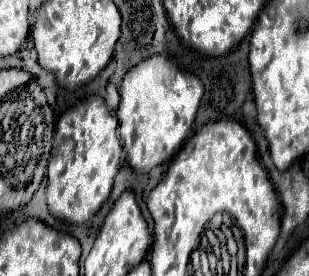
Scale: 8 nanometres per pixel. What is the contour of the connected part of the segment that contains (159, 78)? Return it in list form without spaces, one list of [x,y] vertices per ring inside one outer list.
[[[154,54],[126,72],[118,92],[120,106],[116,116],[128,164],[136,172],[148,172],[154,166],[172,160],[192,132],[196,110],[204,94],[200,78],[180,70],[172,56]]]

